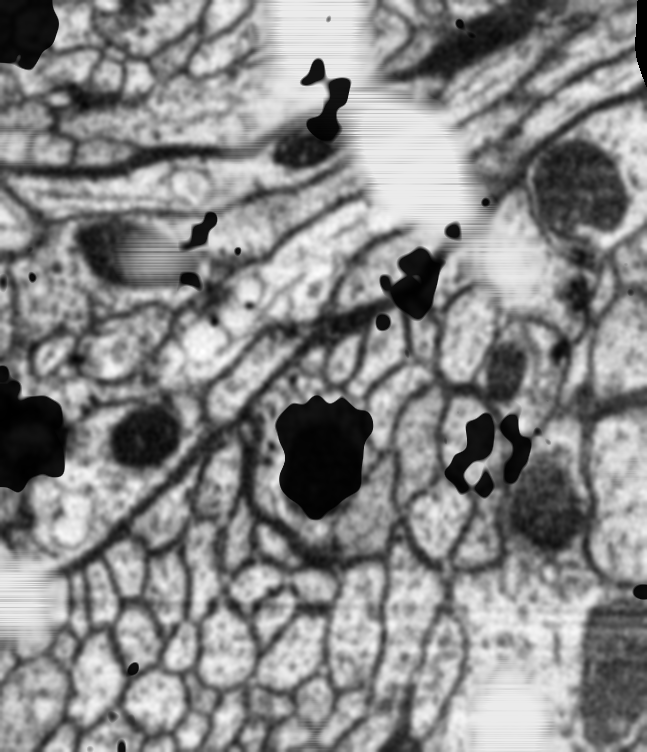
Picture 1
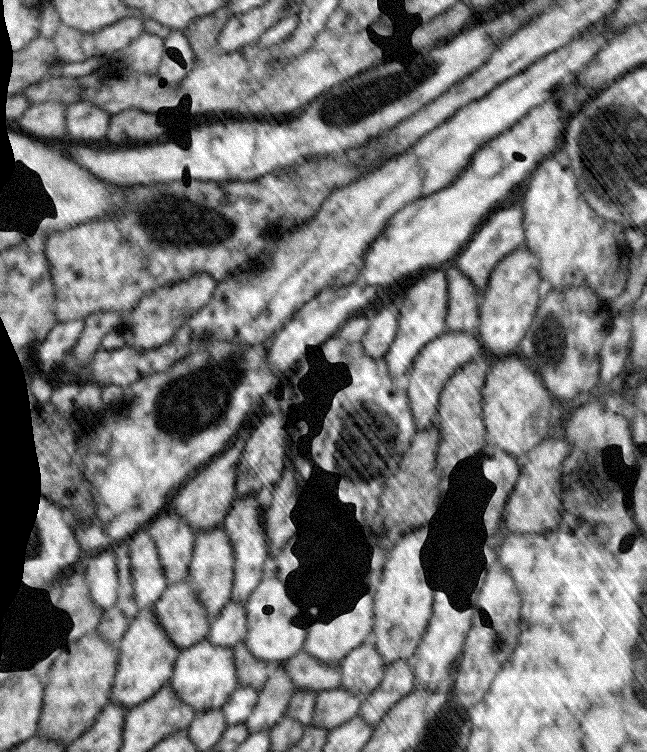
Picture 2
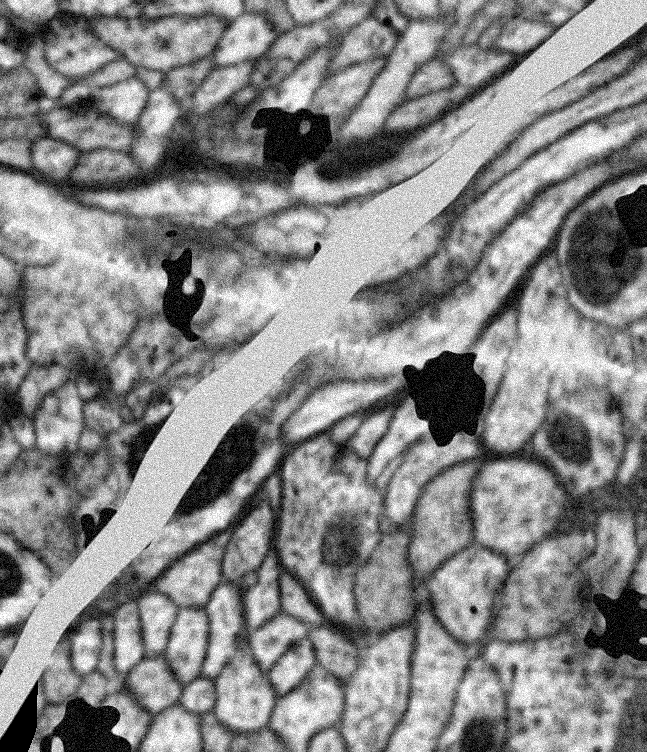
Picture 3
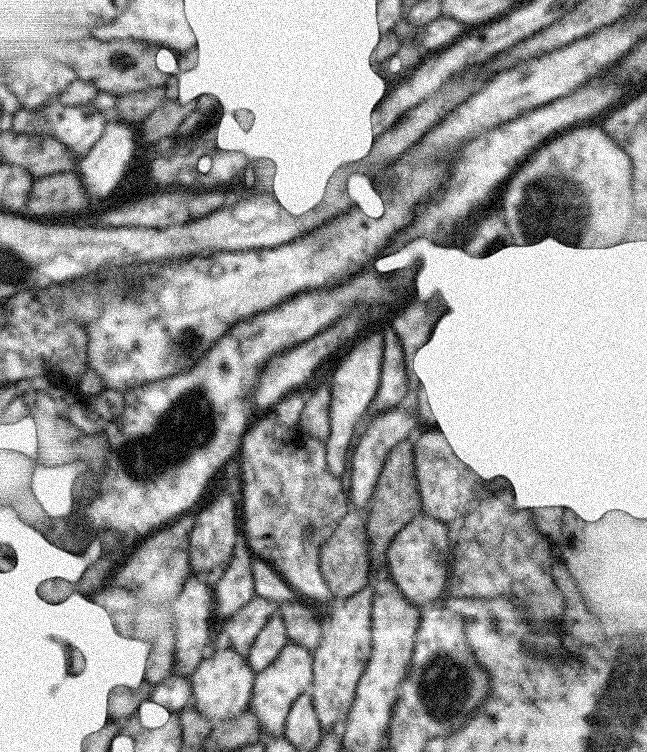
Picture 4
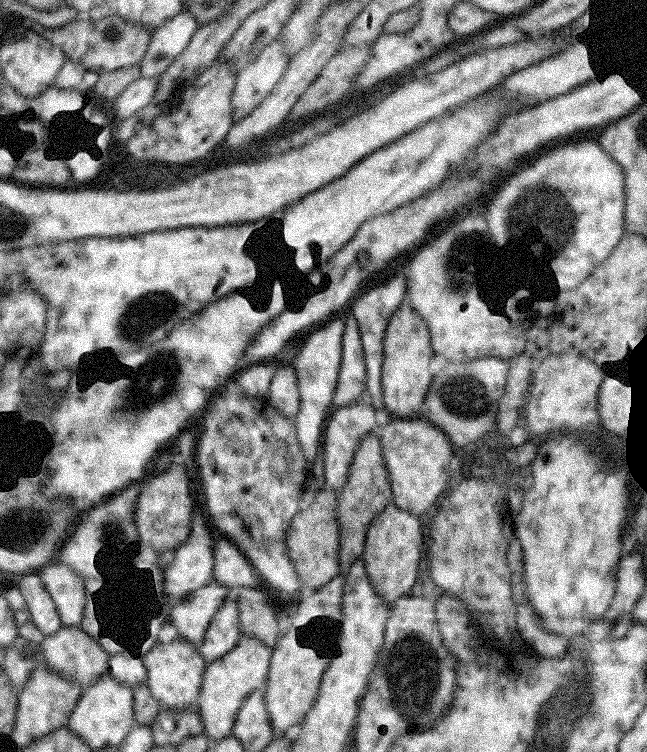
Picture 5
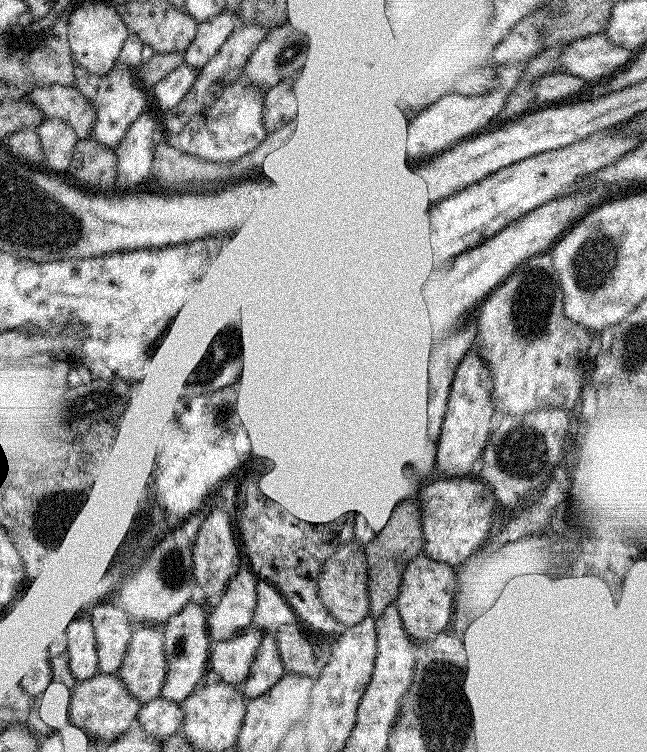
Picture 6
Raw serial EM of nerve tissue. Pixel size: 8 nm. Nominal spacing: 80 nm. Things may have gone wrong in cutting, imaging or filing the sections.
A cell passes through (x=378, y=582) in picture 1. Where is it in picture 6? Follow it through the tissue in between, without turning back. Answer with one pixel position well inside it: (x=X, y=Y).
(x=336, y=695)

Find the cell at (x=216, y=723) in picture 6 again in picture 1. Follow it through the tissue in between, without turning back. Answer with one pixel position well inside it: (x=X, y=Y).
(x=229, y=654)

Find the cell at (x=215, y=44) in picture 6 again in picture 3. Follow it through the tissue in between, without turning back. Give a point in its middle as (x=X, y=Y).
(x=248, y=36)

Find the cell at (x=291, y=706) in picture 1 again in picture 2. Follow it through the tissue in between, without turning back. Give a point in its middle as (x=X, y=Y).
(x=309, y=675)

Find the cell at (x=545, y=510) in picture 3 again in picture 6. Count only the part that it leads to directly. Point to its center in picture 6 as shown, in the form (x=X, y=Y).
(x=456, y=512)

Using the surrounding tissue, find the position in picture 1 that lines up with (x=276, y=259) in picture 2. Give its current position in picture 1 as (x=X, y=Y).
(x=229, y=294)

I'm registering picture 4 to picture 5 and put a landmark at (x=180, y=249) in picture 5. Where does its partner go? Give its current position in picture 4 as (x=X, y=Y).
(x=198, y=277)

